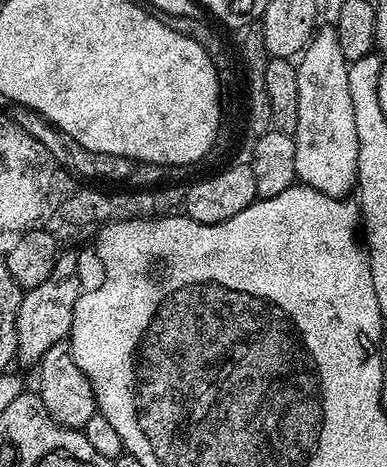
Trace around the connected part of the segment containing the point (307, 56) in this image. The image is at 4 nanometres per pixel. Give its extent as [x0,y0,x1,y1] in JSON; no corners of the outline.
[294,27,358,198]

